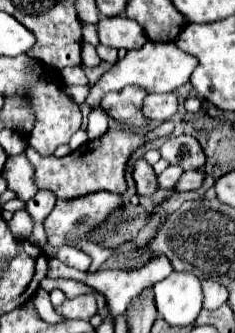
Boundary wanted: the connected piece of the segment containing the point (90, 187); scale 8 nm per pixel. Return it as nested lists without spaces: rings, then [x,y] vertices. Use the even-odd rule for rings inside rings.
[[[165,121],[159,127],[141,133],[141,131],[131,131],[129,127],[123,127],[119,123],[111,123],[109,131],[105,135],[101,135],[99,139],[87,141],[85,145],[81,145],[77,151],[71,151],[67,157],[59,159],[55,155],[51,157],[43,157],[39,155],[33,147],[29,147],[25,151],[29,163],[33,165],[35,173],[35,185],[37,189],[49,189],[55,193],[57,199],[75,199],[75,197],[83,197],[89,193],[97,193],[97,191],[111,191],[111,193],[125,193],[127,191],[127,181],[125,181],[125,169],[127,169],[127,161],[131,157],[133,151],[137,151],[141,145],[159,139],[159,137],[169,137],[175,129],[173,121]],[[41,183],[67,183],[67,185],[41,185]]]

